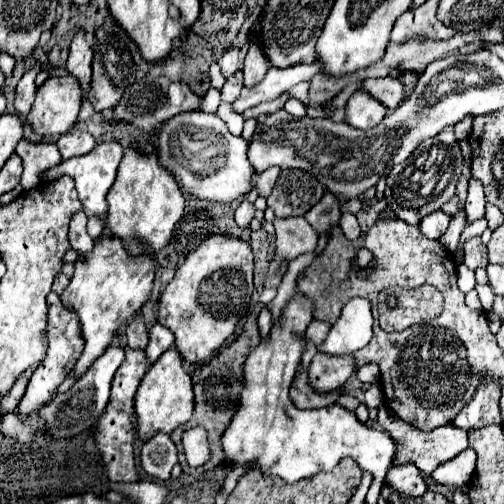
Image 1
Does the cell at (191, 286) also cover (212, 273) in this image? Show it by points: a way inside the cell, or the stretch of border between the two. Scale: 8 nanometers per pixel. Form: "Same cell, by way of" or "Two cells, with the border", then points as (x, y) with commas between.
Same cell, by way of (199, 274)

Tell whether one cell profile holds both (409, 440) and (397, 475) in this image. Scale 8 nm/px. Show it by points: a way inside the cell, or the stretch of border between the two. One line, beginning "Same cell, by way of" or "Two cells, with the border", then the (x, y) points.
Two cells, with the border (393, 465), (404, 465), (411, 463), (415, 464), (416, 468), (419, 468), (420, 472), (426, 477)

